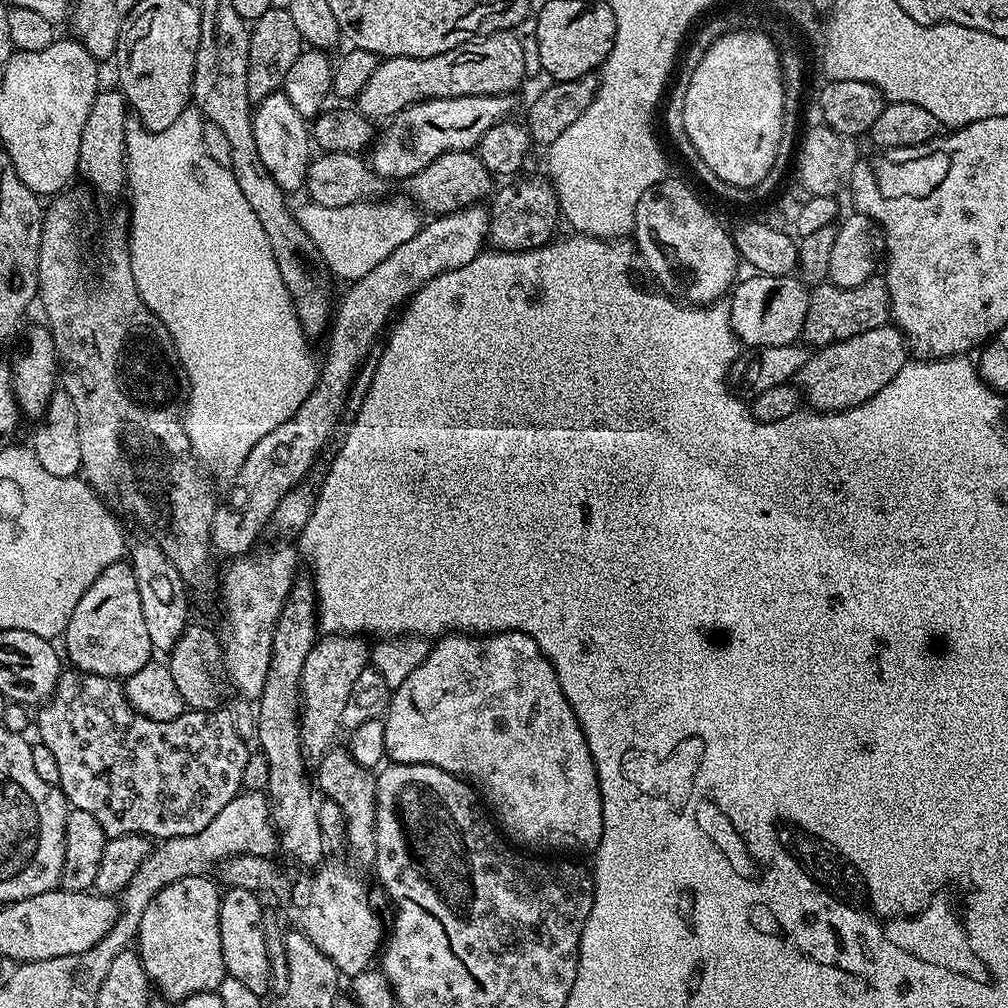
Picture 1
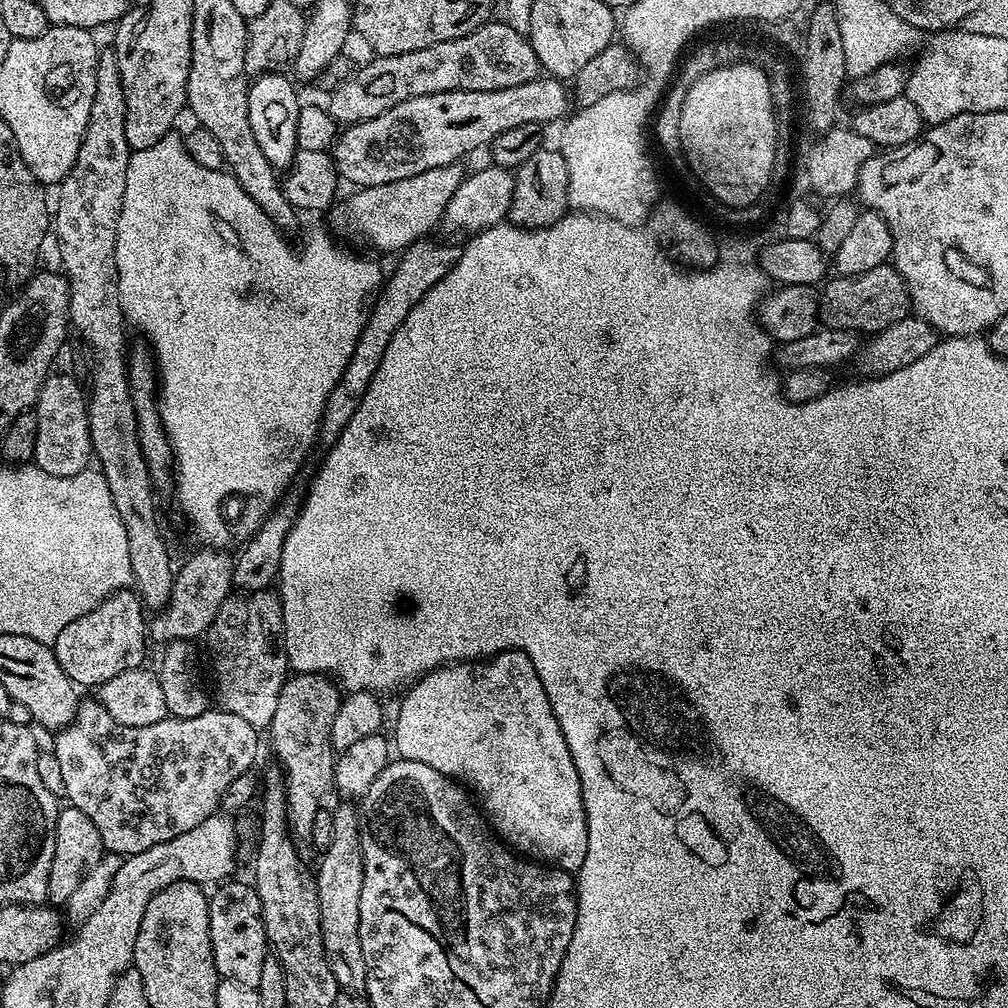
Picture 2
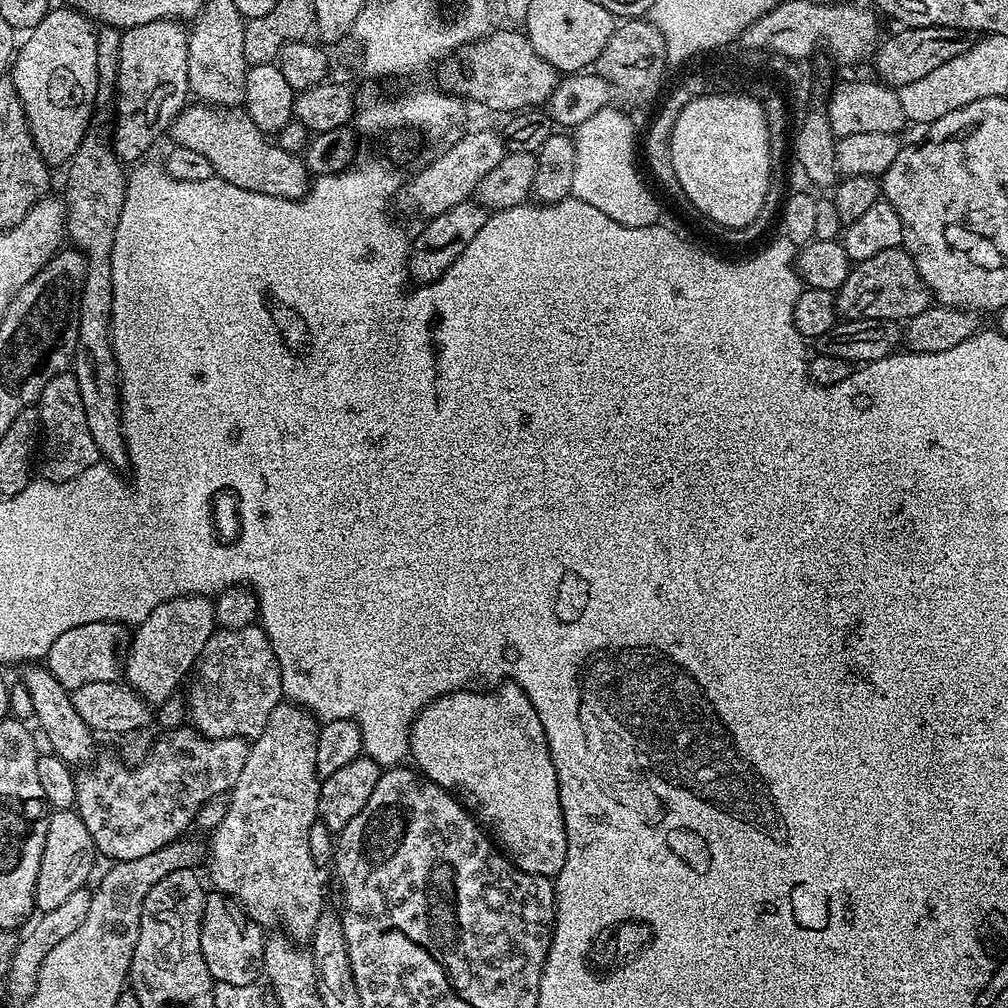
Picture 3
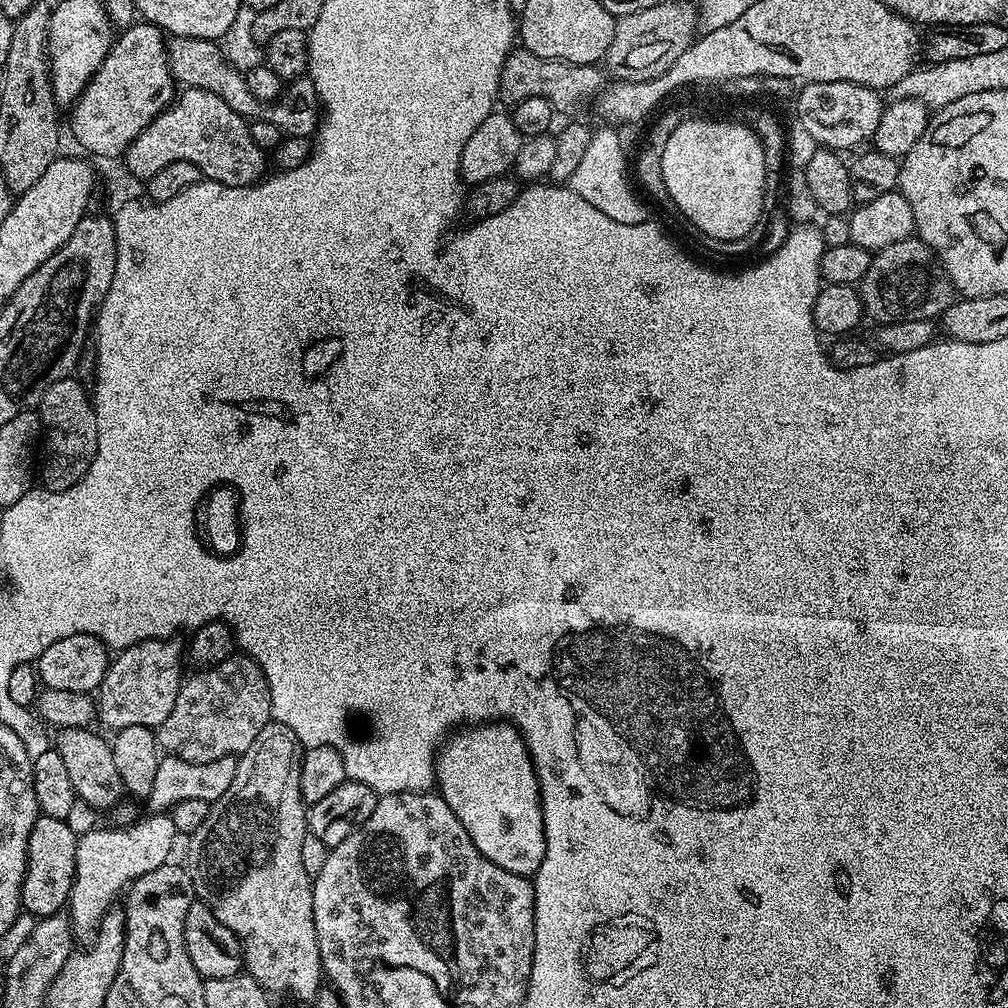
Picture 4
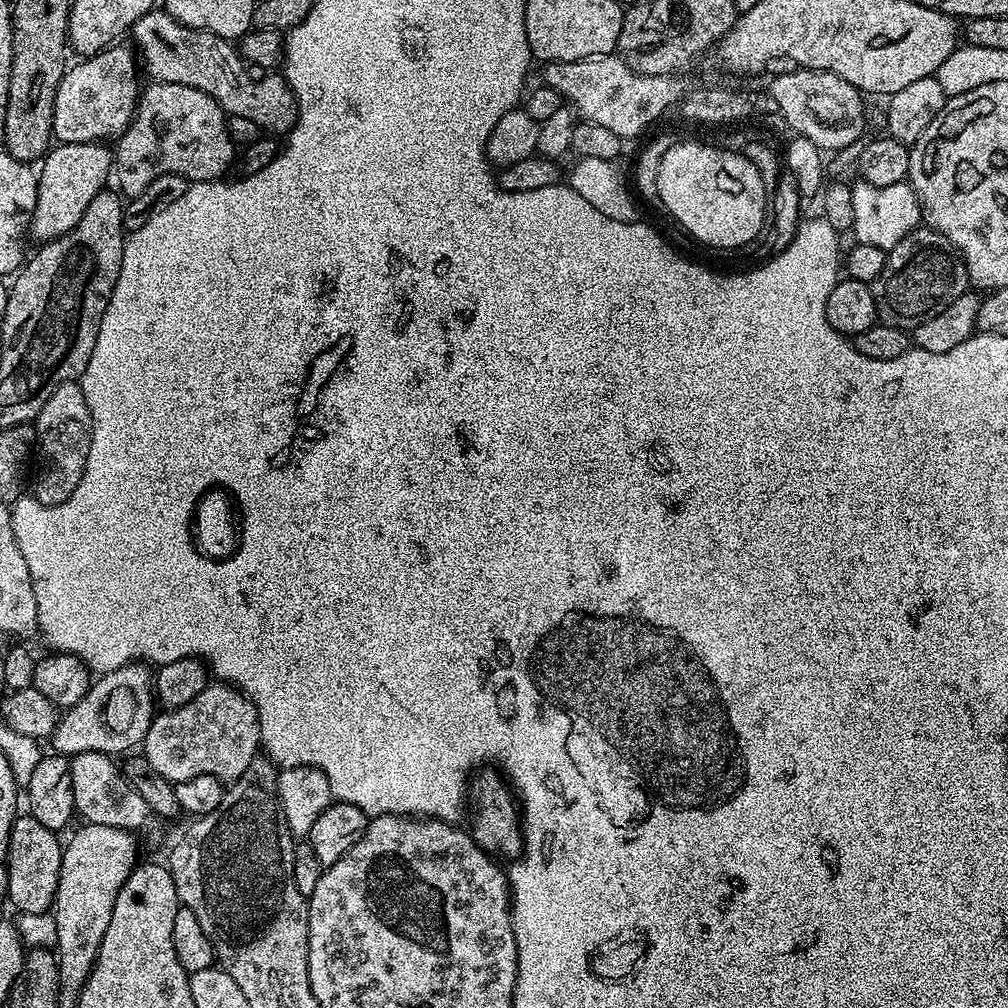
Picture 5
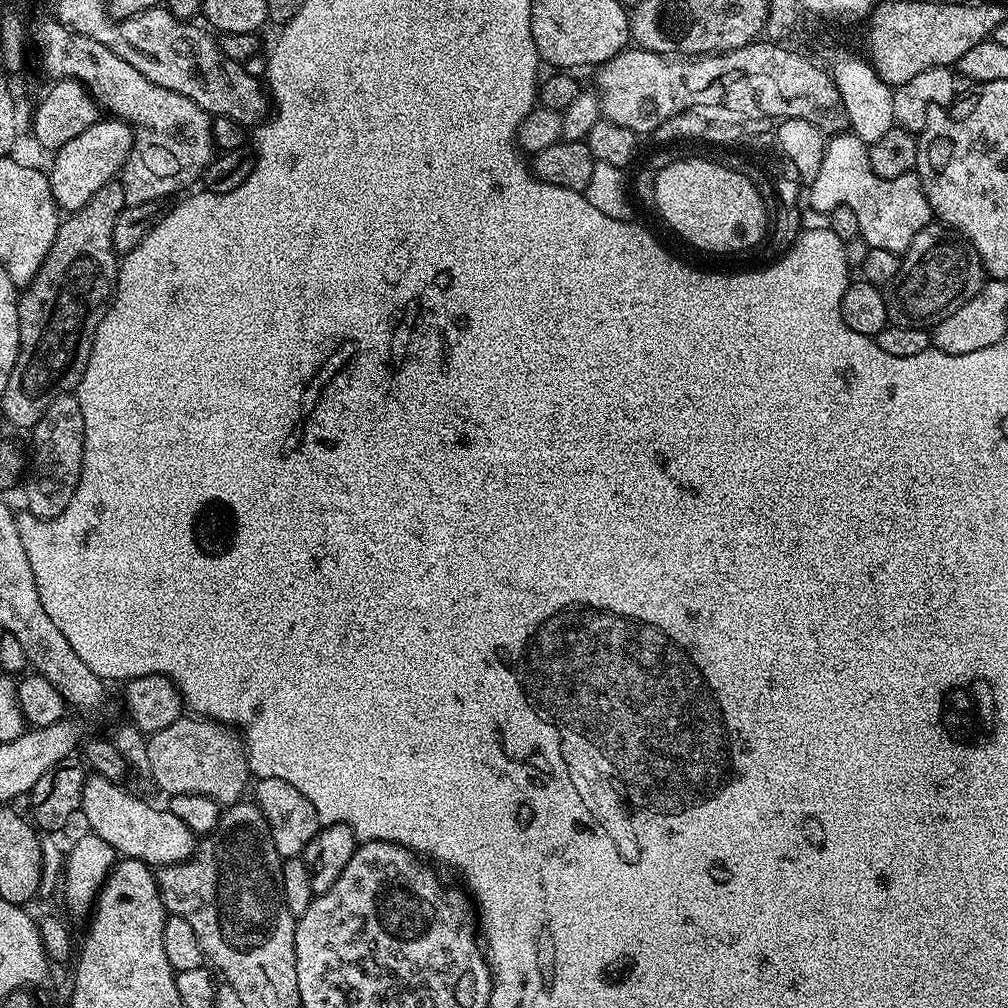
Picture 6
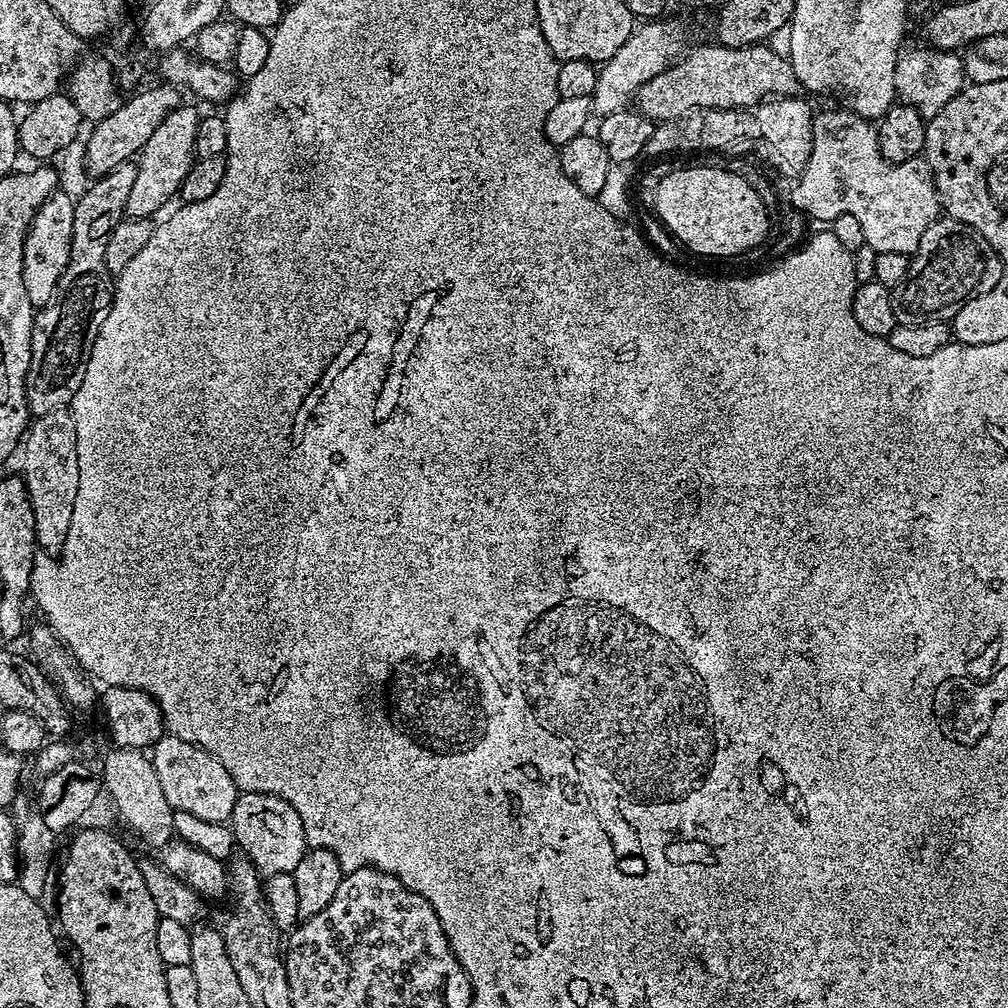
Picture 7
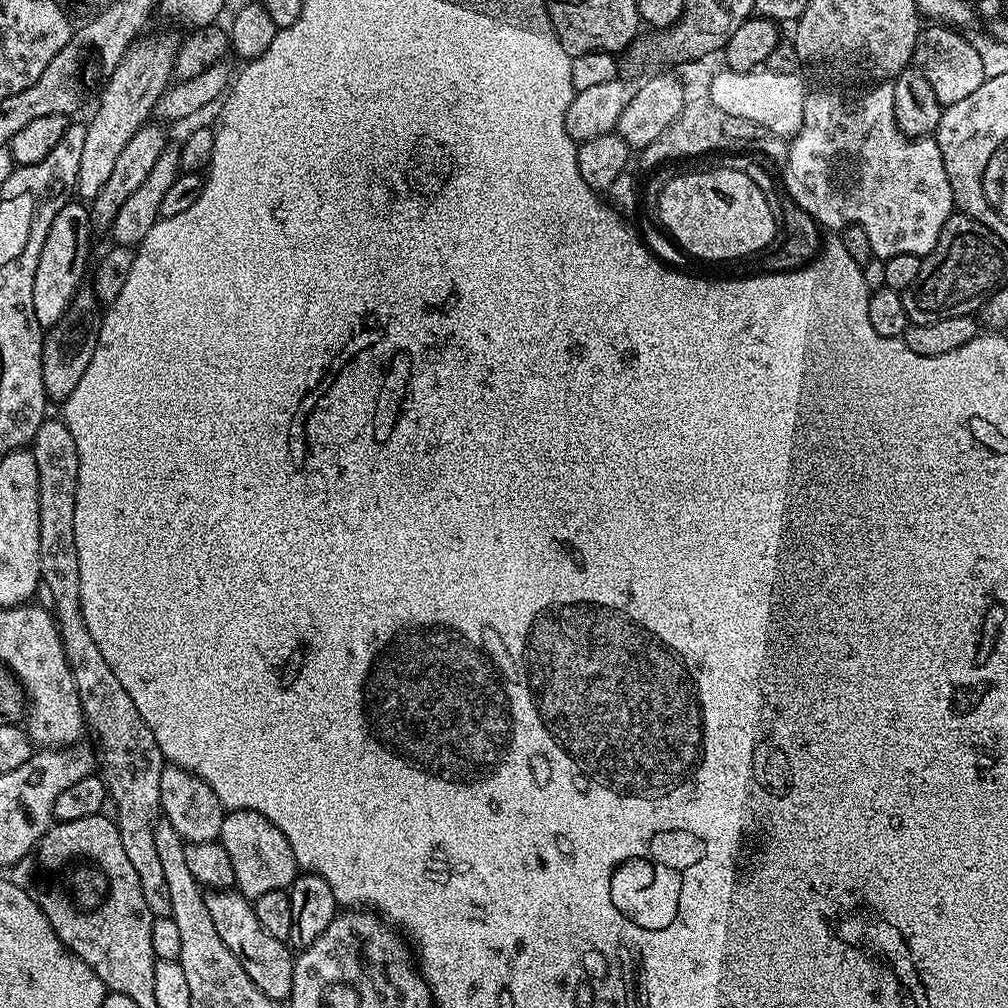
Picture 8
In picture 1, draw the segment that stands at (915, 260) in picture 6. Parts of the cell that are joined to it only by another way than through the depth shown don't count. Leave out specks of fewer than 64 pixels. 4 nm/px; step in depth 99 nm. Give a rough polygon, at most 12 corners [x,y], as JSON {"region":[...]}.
{"region":[[883,275],[817,284],[802,336],[812,346],[889,323]]}

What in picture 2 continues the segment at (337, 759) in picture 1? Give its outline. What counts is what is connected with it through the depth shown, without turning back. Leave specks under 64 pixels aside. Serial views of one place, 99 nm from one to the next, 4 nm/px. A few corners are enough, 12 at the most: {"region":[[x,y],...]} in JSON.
{"region":[[331,809],[315,869],[322,942],[337,985],[364,992],[360,818]]}

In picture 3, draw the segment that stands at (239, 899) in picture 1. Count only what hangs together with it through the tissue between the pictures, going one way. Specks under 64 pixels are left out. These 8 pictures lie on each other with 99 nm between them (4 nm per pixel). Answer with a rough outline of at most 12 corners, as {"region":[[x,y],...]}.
{"region":[[205,895],[202,958],[216,984],[256,984],[265,929],[237,900]]}

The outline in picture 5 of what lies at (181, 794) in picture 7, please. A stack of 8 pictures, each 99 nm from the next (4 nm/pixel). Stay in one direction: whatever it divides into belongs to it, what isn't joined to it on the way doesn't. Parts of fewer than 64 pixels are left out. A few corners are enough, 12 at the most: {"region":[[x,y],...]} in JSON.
{"region":[[209,683],[161,711],[142,745],[171,782],[239,781],[260,719],[239,688]]}

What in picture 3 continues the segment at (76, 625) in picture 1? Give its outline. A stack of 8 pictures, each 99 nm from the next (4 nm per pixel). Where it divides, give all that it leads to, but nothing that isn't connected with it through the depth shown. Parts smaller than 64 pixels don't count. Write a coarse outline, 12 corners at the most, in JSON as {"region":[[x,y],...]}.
{"region":[[109,620],[74,626],[46,667],[69,690],[124,671],[130,632]]}

